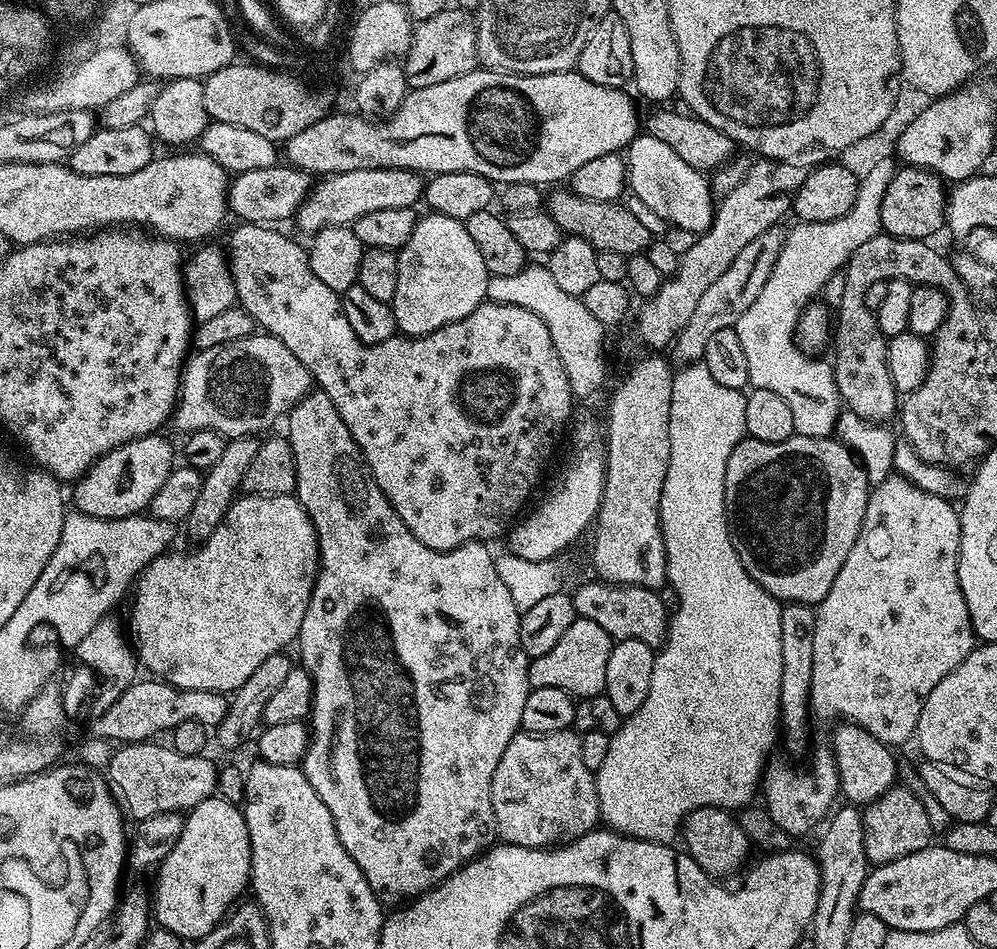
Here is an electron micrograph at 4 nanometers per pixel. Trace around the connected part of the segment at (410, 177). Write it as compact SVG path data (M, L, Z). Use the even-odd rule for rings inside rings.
M371 168L370 170L346 170L323 177L311 189L297 209L294 223L307 234L321 232L324 228L350 226L362 214L374 210L402 210L416 208L424 194L425 181L421 173L405 168Z

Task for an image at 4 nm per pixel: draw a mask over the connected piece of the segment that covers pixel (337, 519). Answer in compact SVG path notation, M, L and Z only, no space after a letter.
M313 390L300 397L286 413L288 432L286 439L296 463L296 491L294 493L306 514L312 520L316 541L320 547L320 566L316 573L314 590L302 618L298 637L300 644L299 663L312 675L312 709L310 711L310 735L308 749L302 767L310 786L314 786L318 798L326 802L330 818L338 830L346 854L358 862L358 870L370 882L370 890L385 905L399 905L423 896L452 873L463 868L469 860L476 859L485 850L493 847L496 835L496 819L492 805L492 779L510 738L521 731L522 706L530 691L528 665L530 658L520 645L520 618L522 613L514 606L502 578L498 578L496 556L484 542L463 544L449 552L439 552L414 538L398 518L392 503L382 494L378 482L374 482L371 470L360 455L360 447L354 442L346 422L334 410L334 402L325 392Z

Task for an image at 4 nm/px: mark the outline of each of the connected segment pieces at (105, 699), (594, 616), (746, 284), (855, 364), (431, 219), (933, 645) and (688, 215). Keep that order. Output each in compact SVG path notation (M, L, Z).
M112 619L99 620L94 630L90 630L90 634L86 634L86 638L82 638L74 649L77 669L68 692L72 692L72 696L76 696L76 692L80 692L80 696L88 696L88 700L84 700L84 712L88 718L101 716L138 676L133 645L126 639L125 633L124 636L120 633L119 622Z
M592 578L589 584L582 585L577 592L573 591L571 598L577 617L581 620L598 622L598 626L602 626L602 630L606 630L606 634L610 634L613 641L637 640L646 642L646 646L650 646L654 650L659 650L664 645L664 639L668 636L670 615L662 606L657 589L630 586L629 584L609 584L599 578Z
M777 226L766 230L766 234L758 234L758 238L749 242L738 254L738 258L734 258L730 266L726 266L726 274L722 274L718 282L713 282L707 288L706 294L702 294L690 322L686 322L684 329L670 345L670 360L673 365L683 366L703 361L706 342L710 342L712 335L717 330L735 328L739 318L750 309L766 282L771 280L777 271L786 235L785 229L782 229L783 227Z
M860 292L860 304L852 304L852 312L848 312L844 320L835 317L832 334L833 372L840 399L849 411L866 421L885 423L897 411L898 393L886 366L887 339L881 334L875 313L866 306L865 296L866 292Z
M433 211L427 215L417 219L414 234L410 234L396 258L398 287L391 306L396 327L406 336L425 336L466 318L466 314L485 303L488 294L486 262L482 262L482 253L464 221Z
M895 474L888 475L884 481L869 491L866 518L862 518L862 530L858 534L854 546L850 546L850 554L846 554L846 562L842 562L842 570L838 570L838 578L834 578L834 586L830 586L830 594L826 594L826 598L822 598L822 602L815 605L814 678L812 679L812 706L810 709L811 715L815 719L817 716L820 720L836 722L843 718L847 723L859 724L867 732L874 734L874 738L878 738L889 746L904 744L907 740L909 743L915 737L918 714L922 714L922 706L926 702L930 690L934 690L934 686L938 686L938 682L942 682L942 678L946 678L946 674L950 674L950 670L954 670L954 666L961 664L971 654L978 640L976 633L972 630L970 610L966 606L962 586L958 582L959 561L960 514L954 507L953 501L930 494L926 490L914 486L906 478Z
M647 132L639 133L624 150L626 184L631 195L645 203L671 227L678 227L692 236L707 232L715 216L714 194L707 177L687 165L666 142Z

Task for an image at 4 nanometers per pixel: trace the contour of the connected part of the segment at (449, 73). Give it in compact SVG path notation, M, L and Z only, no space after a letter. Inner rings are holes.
M450 6L442 10L442 14L434 14L434 18L419 21L413 27L412 41L402 57L402 67L409 89L450 82L450 78L477 71L476 21L473 13Z

